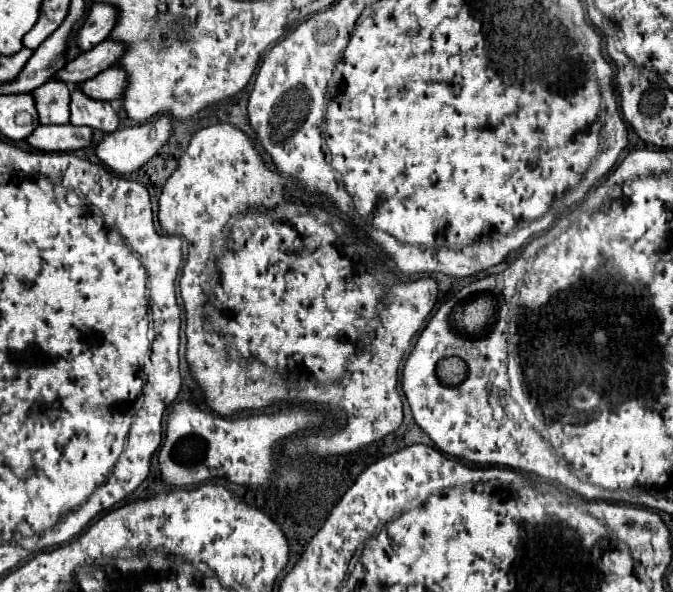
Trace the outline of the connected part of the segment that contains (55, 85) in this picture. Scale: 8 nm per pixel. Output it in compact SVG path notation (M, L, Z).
M48 80L38 90L32 90L40 124L68 124L70 88L64 82Z

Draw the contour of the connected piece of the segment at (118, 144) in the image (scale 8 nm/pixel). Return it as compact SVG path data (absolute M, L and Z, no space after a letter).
M162 116L162 118L154 120L154 122L146 122L146 124L116 130L114 134L106 134L96 144L96 156L100 158L100 162L104 162L108 168L112 168L118 174L136 172L140 166L144 166L160 150L160 146L166 144L166 140L170 138L170 130L172 130L170 122L172 122L170 118Z

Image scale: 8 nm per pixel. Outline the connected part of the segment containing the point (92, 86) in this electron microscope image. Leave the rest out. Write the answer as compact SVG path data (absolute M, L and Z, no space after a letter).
M114 66L114 68L102 70L94 78L78 86L86 96L94 100L116 100L116 98L122 98L122 92L126 90L126 72Z

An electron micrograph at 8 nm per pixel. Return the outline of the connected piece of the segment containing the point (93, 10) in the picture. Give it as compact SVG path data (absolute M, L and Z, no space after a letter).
M92 4L80 30L76 32L76 44L80 50L90 50L108 38L116 24L116 8L110 4Z

